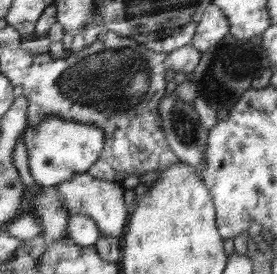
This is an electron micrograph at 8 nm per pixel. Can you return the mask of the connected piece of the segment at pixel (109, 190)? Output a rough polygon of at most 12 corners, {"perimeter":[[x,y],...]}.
{"perimeter":[[82,172],[55,187],[68,215],[122,236],[128,210],[121,184]]}

